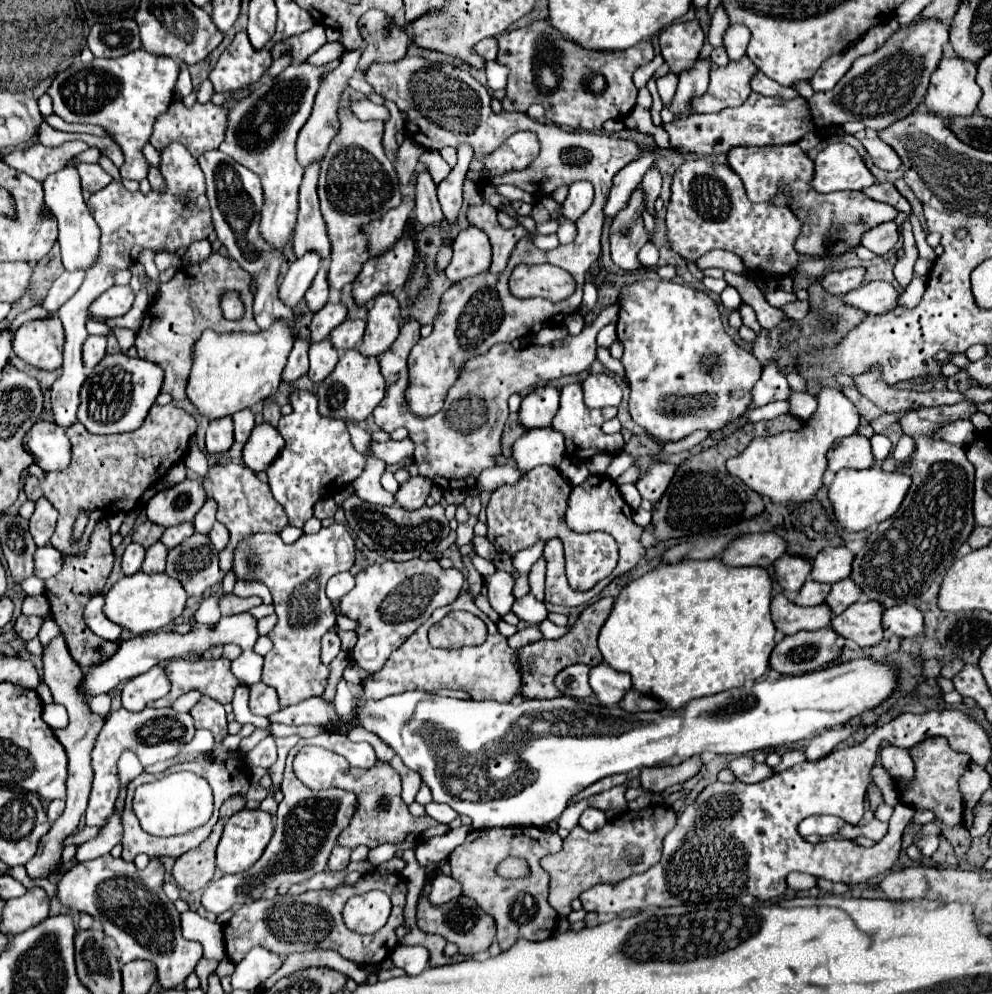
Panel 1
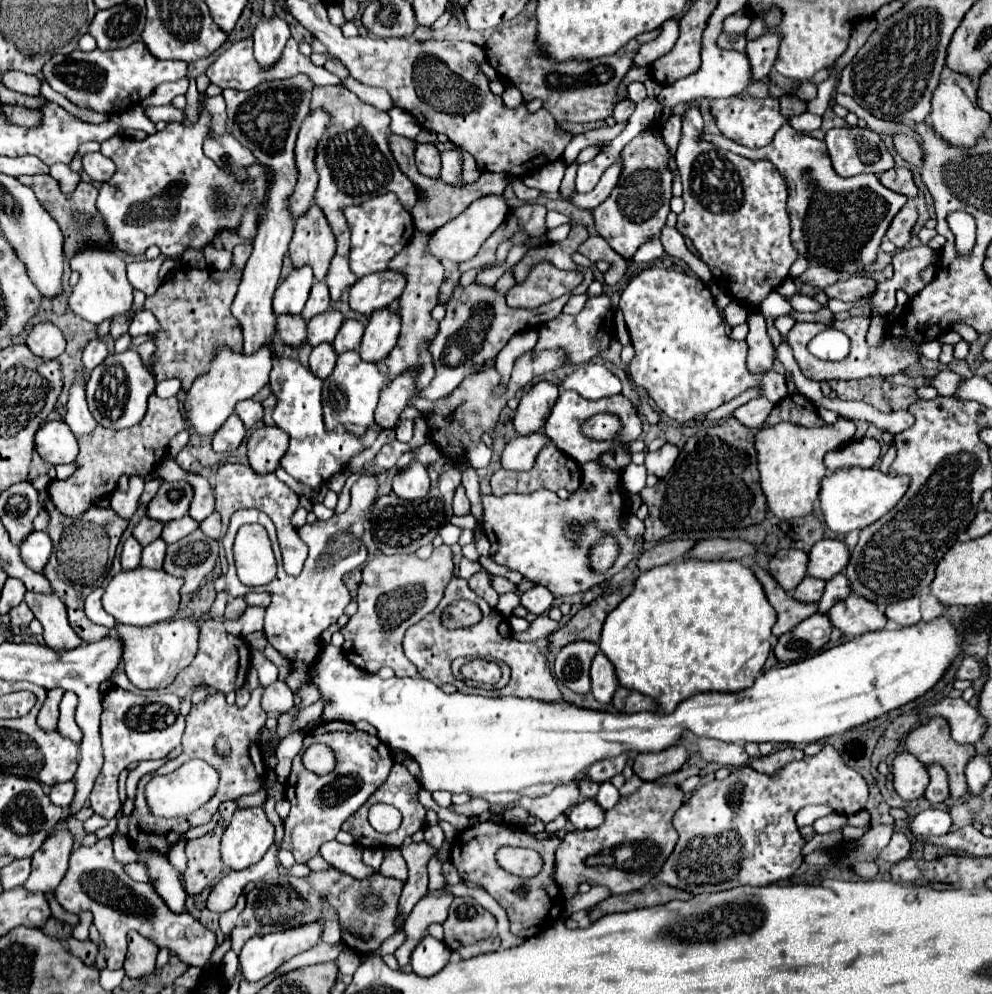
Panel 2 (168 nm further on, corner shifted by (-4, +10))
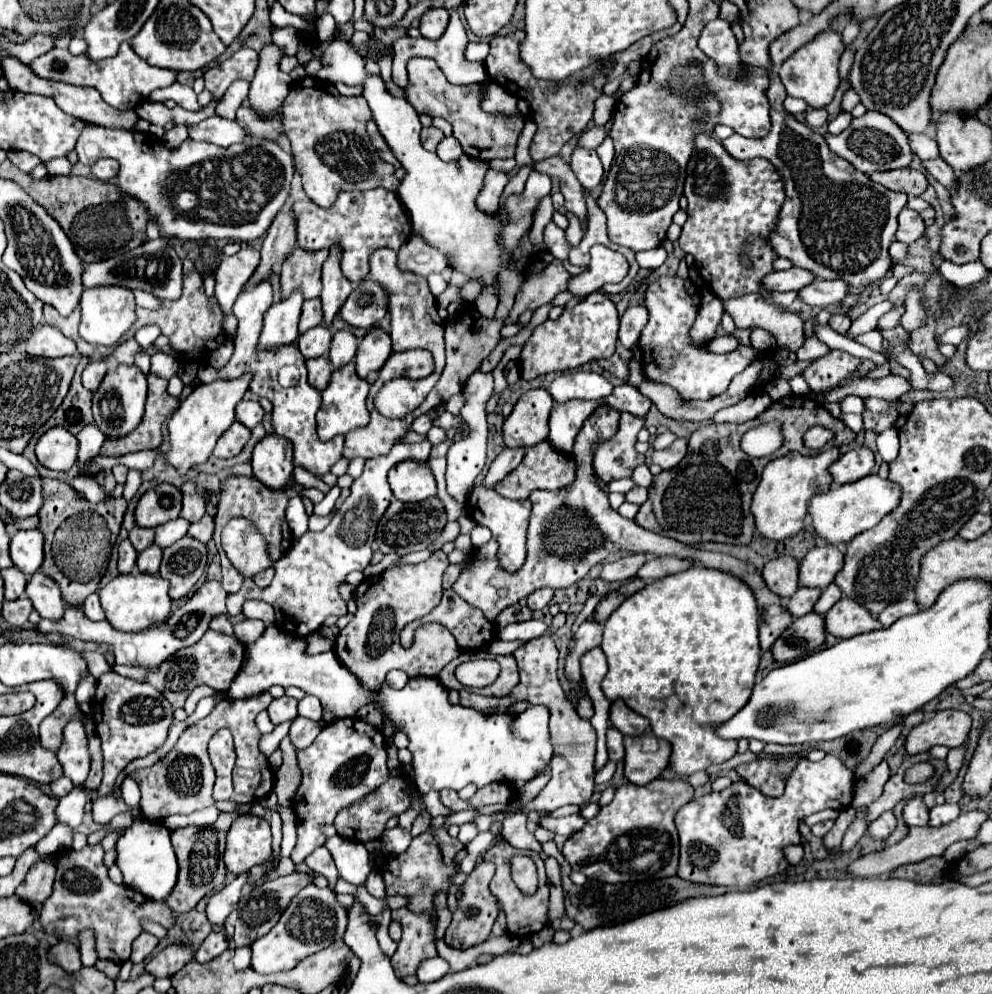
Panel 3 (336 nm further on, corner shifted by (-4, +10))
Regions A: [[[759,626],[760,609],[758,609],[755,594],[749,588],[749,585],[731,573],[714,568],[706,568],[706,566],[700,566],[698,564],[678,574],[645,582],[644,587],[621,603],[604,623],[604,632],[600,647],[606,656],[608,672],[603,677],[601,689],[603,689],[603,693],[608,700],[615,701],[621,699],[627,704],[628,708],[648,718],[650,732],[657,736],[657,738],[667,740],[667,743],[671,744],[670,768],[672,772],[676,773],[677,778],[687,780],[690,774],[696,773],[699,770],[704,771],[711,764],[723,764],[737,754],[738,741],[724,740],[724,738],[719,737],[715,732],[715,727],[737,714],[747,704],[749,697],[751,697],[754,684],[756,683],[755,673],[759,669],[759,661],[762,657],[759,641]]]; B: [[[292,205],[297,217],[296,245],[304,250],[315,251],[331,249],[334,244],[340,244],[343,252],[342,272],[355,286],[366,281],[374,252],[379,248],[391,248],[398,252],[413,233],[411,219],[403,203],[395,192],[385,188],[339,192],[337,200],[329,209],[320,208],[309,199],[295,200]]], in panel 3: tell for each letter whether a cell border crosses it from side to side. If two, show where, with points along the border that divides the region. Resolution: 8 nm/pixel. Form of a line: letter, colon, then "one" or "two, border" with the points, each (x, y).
A: one
B: one

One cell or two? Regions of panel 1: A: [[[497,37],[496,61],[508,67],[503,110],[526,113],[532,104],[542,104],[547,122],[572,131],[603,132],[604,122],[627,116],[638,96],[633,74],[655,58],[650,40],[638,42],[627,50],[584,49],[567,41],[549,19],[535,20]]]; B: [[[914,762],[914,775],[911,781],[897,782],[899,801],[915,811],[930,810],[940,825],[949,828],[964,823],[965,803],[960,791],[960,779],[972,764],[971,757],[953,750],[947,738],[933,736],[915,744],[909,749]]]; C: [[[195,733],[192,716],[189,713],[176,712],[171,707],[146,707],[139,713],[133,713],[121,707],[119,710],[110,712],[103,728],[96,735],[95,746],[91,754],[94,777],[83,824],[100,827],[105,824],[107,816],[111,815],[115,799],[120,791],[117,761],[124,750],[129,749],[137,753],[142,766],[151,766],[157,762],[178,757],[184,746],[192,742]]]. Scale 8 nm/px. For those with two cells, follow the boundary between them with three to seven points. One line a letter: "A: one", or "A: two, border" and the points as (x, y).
A: one
B: one
C: one

